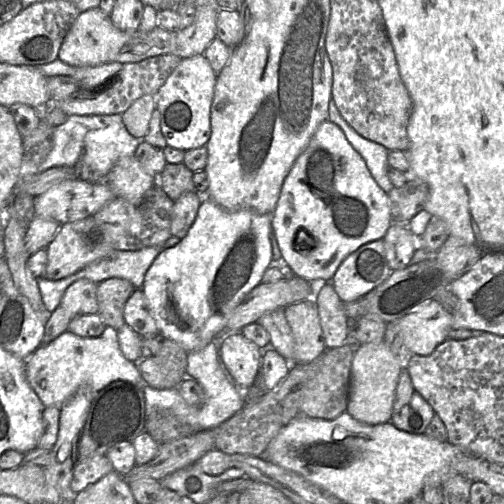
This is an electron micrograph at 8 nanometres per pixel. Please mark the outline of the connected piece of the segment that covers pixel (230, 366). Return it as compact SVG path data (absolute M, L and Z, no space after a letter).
M241 333L223 339L217 347L220 364L240 390L248 390L259 372L262 349Z

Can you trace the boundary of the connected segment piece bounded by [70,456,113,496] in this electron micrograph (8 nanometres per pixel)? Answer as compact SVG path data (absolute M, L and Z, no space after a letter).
M106 456L77 460L70 484L72 496L85 490L111 471L113 471L113 467Z

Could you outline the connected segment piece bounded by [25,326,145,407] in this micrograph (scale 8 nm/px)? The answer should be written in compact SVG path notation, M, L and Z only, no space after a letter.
M106 326L102 335L95 338L63 332L49 344L38 347L26 359L25 369L29 384L45 407L61 407L83 386L90 388L94 394L114 381L145 387L137 365L127 360L121 352L117 330Z

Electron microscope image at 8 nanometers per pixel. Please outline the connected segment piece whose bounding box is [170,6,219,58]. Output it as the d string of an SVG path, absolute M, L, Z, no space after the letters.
M217 6L199 7L190 26L175 30L175 48L170 53L180 58L203 54L207 45L216 38L218 11Z

